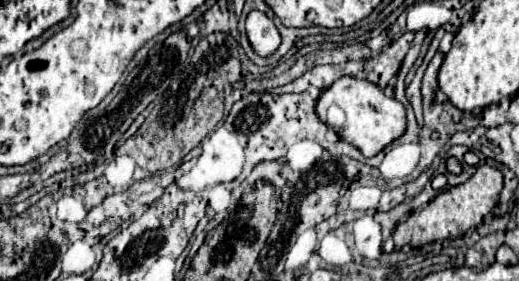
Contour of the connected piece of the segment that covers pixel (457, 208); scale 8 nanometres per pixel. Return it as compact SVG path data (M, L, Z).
M491 165L477 167L477 171L471 179L467 179L465 183L461 183L457 187L451 187L451 189L439 193L423 211L411 213L407 221L399 223L395 233L393 233L395 247L397 249L401 249L405 245L421 247L421 245L431 243L431 241L455 239L461 233L465 233L467 229L481 225L483 217L497 205L501 189L503 189L503 175L499 169L495 169Z

